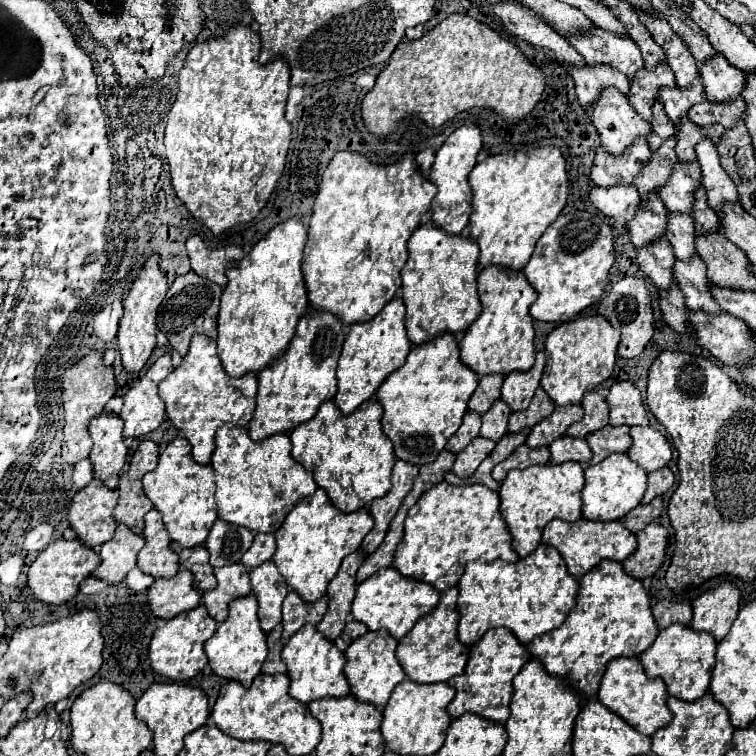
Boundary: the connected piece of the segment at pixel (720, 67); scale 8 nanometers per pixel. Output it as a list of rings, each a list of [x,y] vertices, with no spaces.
[[[714,54],[704,64],[700,64],[698,74],[704,84],[704,98],[710,102],[724,102],[734,98],[744,88],[744,72],[728,66],[722,54]]]

